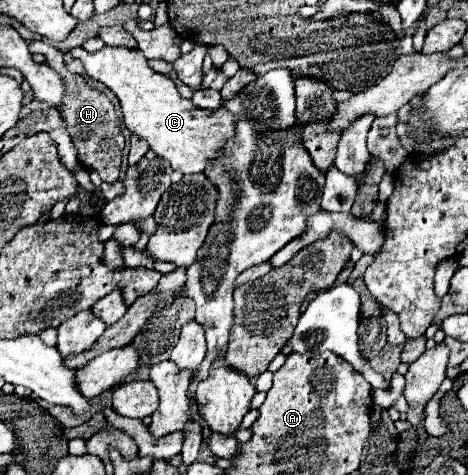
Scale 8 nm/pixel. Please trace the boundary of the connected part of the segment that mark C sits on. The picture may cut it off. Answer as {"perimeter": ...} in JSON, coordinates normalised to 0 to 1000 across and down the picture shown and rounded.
{"perimeter":[[[222,97],[209,109],[184,109],[175,99],[162,99],[147,112],[179,135],[179,147],[197,168],[218,173],[248,198],[269,269],[295,291],[312,295],[333,328],[359,337],[368,354],[389,366],[436,362],[444,345],[474,328],[483,299],[504,286],[500,240],[483,236],[479,227],[457,236],[432,232],[419,227],[410,211],[393,211],[359,160],[346,160],[316,139],[316,126],[299,105]]]}

